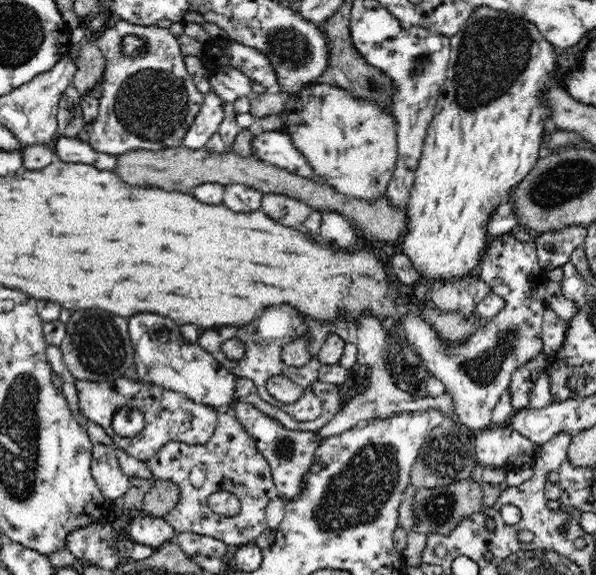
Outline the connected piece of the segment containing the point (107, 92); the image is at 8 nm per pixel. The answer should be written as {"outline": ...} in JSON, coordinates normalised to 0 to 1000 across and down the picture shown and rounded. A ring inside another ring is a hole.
{"outline":[[[200,35],[191,47],[176,47],[159,71],[176,99],[176,125],[169,137],[166,155],[164,200],[151,212],[149,252],[161,264],[181,270],[205,270],[215,263],[248,261],[265,264],[279,259],[297,257],[307,252],[309,238],[322,219],[326,205],[336,193],[336,181],[342,176],[342,163],[329,153],[331,139],[324,137],[309,111],[300,66],[295,66],[282,49],[263,43],[238,45],[221,43],[208,35]],[[227,61],[243,78],[243,99],[203,99],[195,96],[195,85],[205,82],[208,64]]]}

